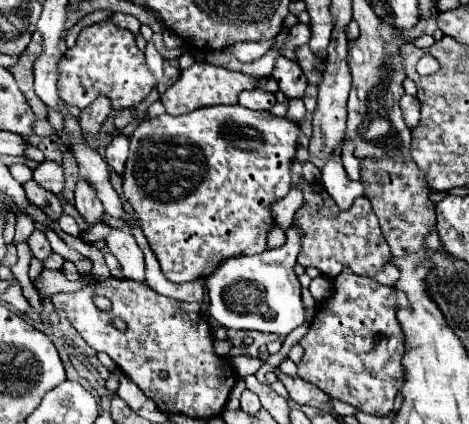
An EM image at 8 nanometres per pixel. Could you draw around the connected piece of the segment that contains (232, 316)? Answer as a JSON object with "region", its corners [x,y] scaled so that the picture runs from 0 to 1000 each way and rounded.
{"region":[[[616,533],[612,571],[595,590],[569,590],[548,604],[501,604],[471,618],[467,632],[437,660],[446,684],[446,741],[480,774],[552,778],[612,792],[620,778],[650,764],[650,722],[642,708],[642,670],[625,642],[633,599],[642,594],[642,552]]]}

